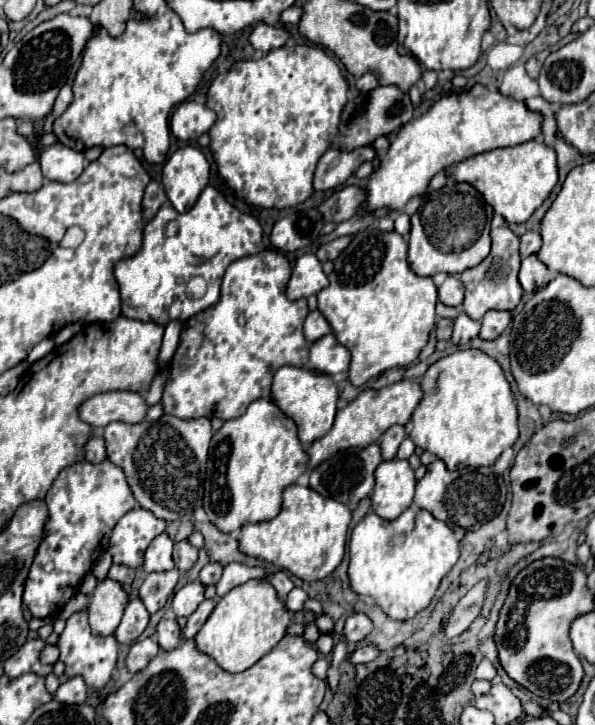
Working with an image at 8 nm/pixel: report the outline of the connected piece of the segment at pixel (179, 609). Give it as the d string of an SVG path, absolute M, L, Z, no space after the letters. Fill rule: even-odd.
M200 581L188 583L180 591L176 591L172 599L172 611L176 617L190 617L202 601L204 601L204 585Z

